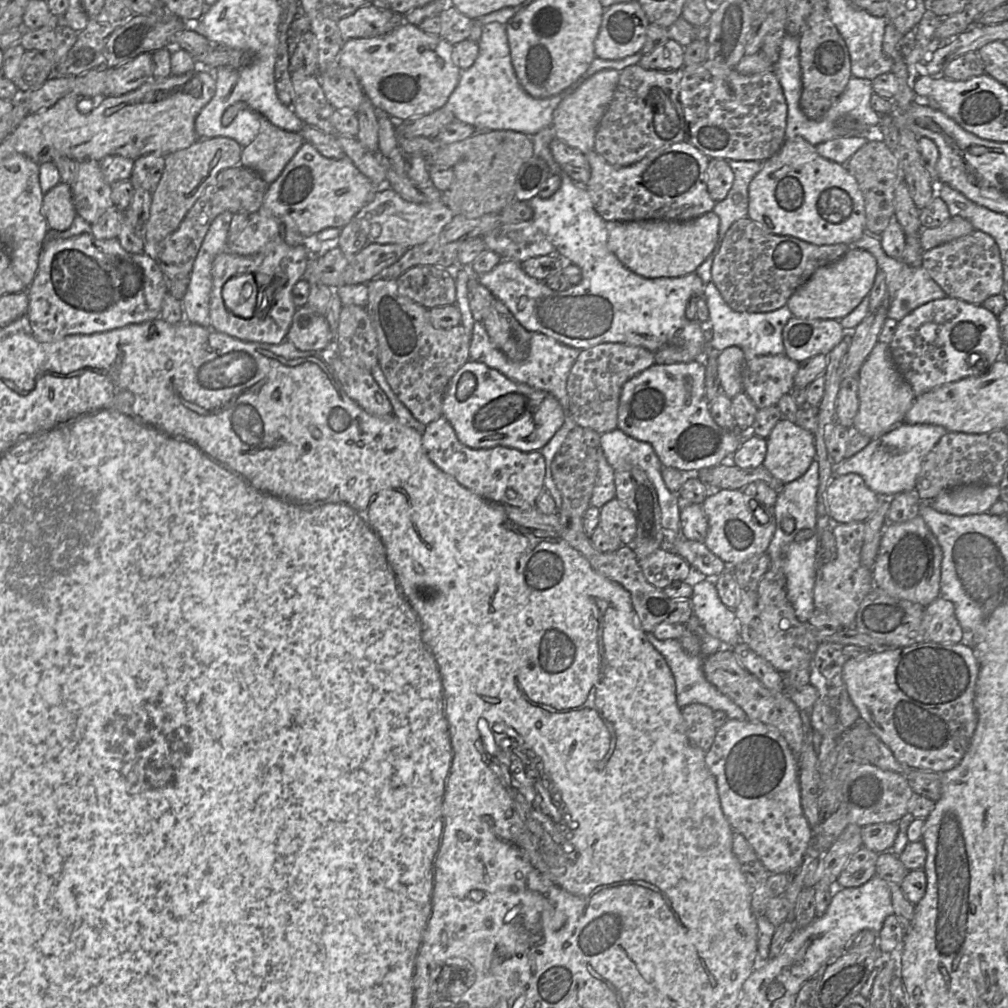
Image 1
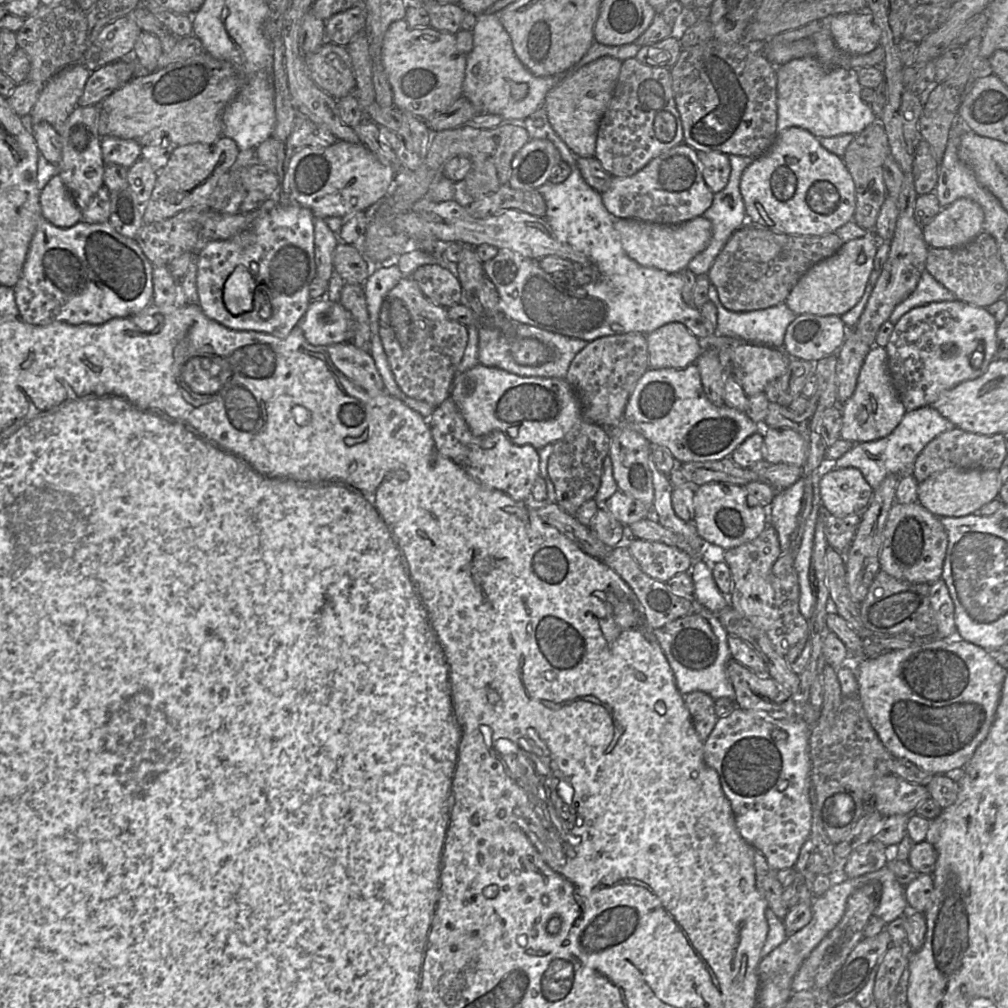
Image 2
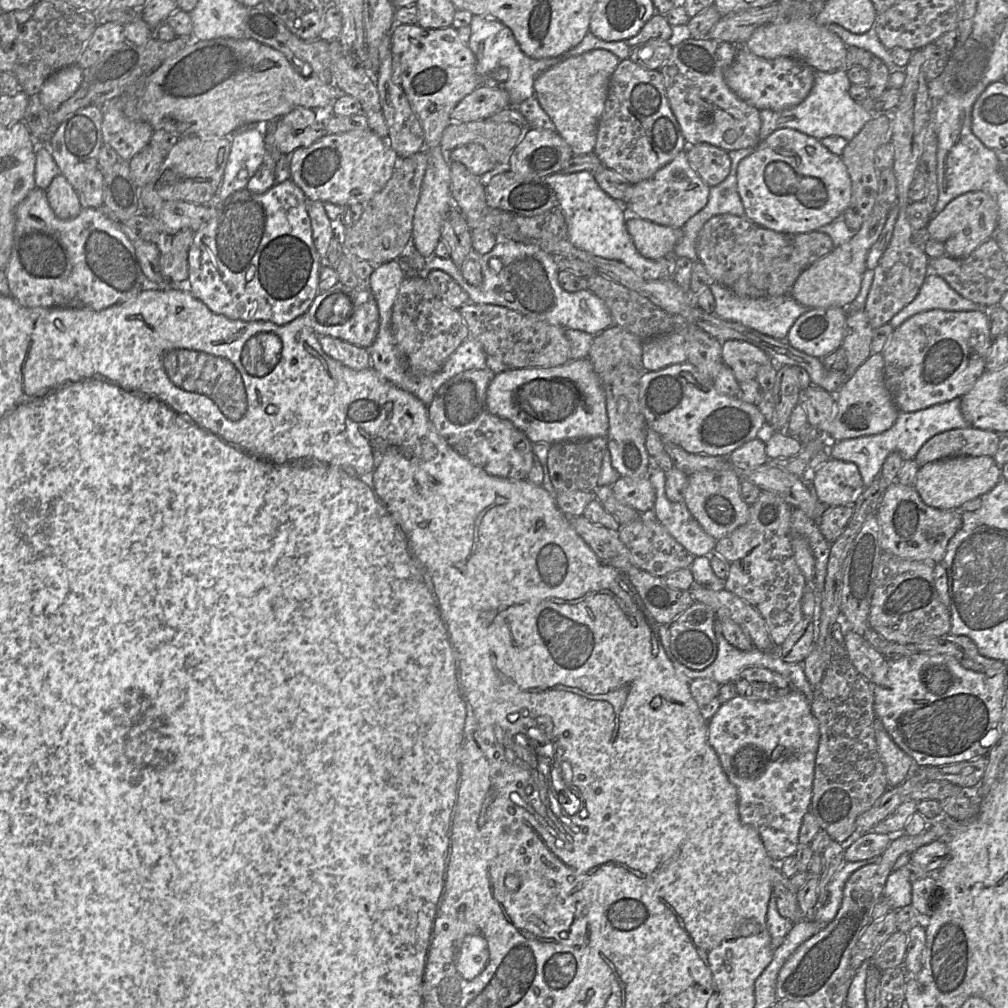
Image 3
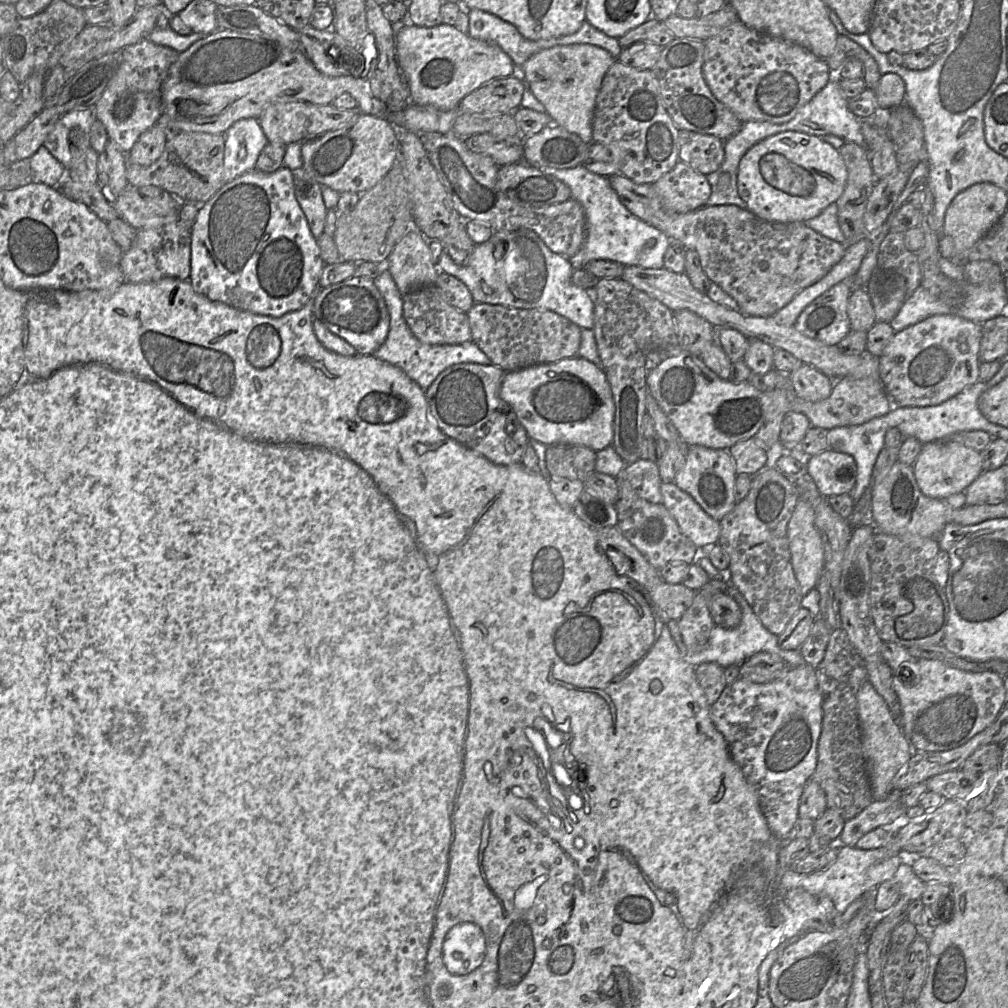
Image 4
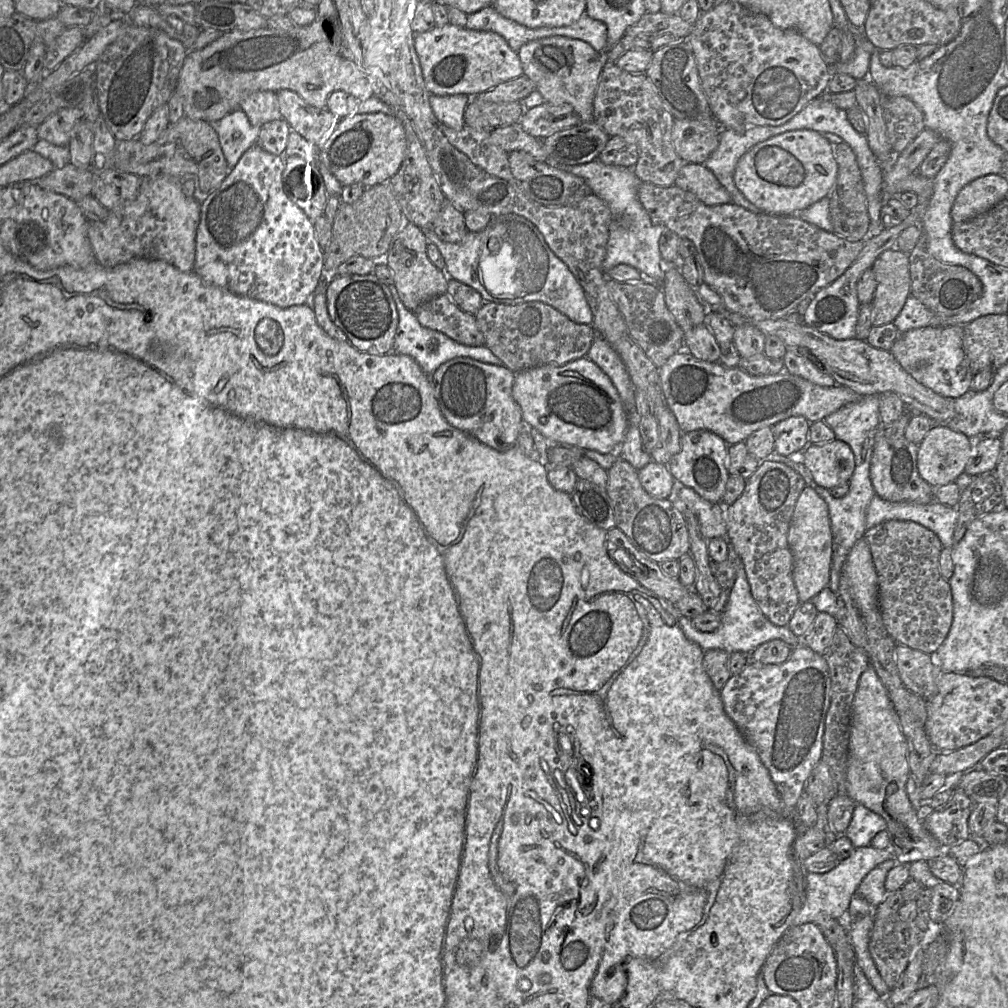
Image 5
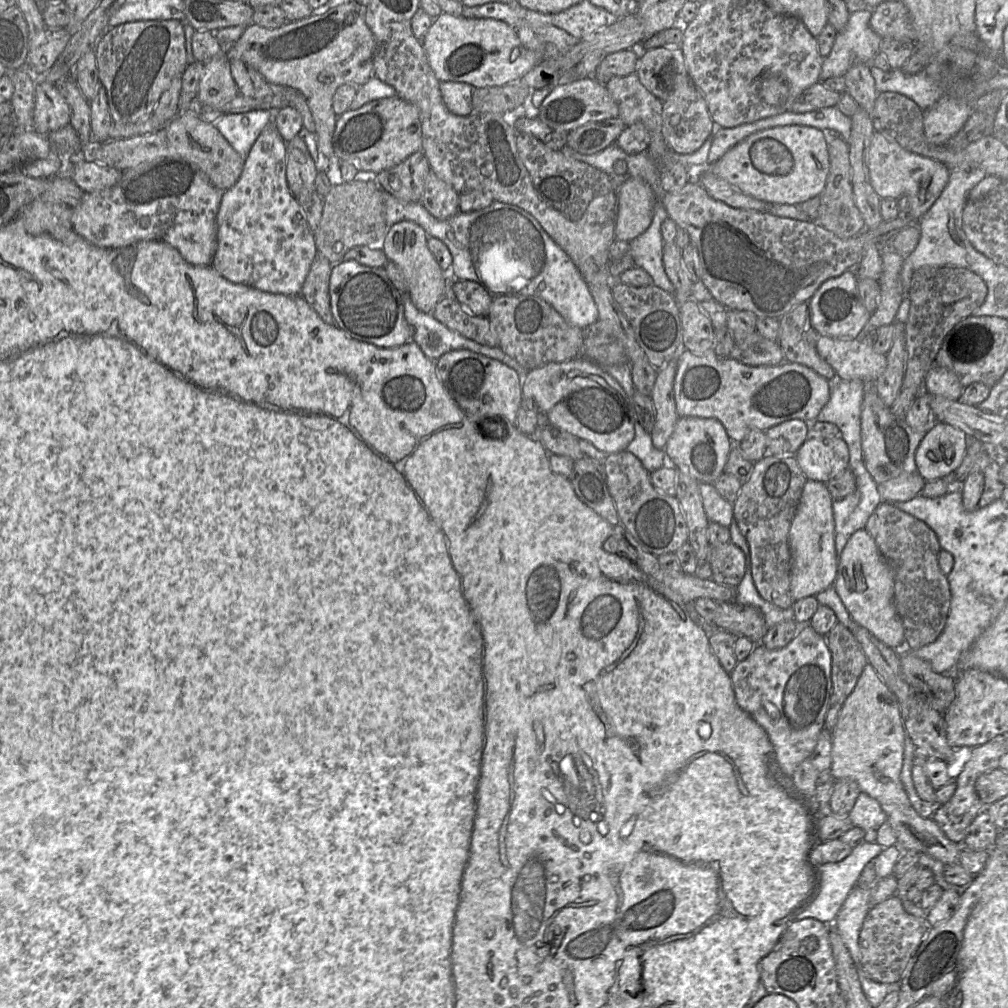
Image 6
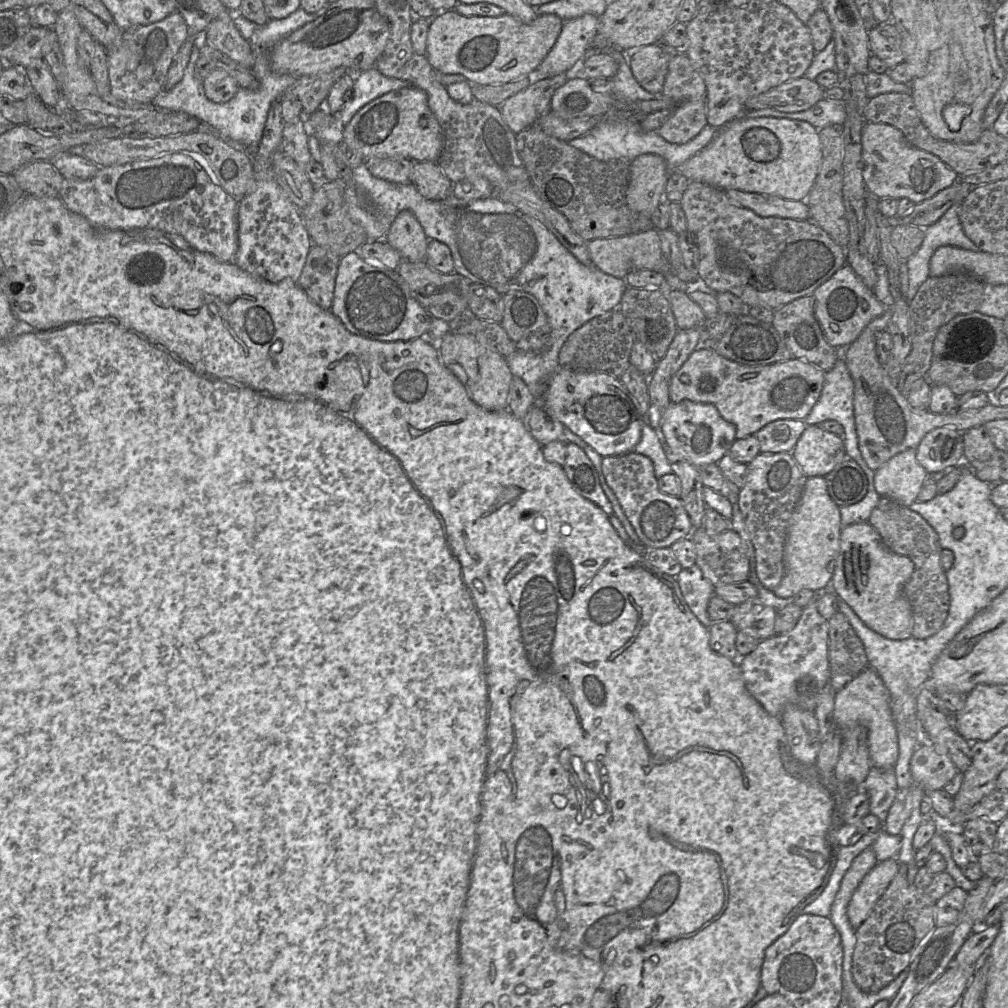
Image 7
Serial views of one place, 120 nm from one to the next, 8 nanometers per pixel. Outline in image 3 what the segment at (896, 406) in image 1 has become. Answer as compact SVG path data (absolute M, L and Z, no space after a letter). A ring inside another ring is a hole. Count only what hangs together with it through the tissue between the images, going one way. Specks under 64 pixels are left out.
M871 353L839 388L837 415L829 428L820 433L836 441L879 434L894 424L899 412L886 386L883 355Z

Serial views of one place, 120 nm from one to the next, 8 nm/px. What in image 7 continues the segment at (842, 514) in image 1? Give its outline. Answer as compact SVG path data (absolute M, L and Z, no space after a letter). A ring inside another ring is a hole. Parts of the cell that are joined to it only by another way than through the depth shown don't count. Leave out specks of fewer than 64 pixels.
M819 425L806 426L790 453L807 478L825 477L847 457L844 440Z

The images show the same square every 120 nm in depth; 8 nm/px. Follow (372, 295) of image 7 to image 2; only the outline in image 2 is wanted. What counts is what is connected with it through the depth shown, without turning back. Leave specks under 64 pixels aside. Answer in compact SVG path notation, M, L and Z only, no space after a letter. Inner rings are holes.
M327 297L312 300L297 325L313 346L350 342L354 335L351 313L340 302L330 301Z

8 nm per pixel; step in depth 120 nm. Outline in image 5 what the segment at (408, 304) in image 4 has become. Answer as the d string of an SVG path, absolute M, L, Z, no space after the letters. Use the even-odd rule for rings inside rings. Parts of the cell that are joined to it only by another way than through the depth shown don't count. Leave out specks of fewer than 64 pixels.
M447 294L424 302L413 313L423 327L441 332L458 343L468 346L485 344L474 315L460 309Z

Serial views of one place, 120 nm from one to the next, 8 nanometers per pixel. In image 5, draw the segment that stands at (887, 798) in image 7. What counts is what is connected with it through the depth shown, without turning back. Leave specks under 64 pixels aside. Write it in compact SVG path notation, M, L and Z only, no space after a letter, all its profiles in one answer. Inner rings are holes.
M857 803L844 835L850 839L854 848L857 848L870 845L874 836L883 830L887 830L885 819Z

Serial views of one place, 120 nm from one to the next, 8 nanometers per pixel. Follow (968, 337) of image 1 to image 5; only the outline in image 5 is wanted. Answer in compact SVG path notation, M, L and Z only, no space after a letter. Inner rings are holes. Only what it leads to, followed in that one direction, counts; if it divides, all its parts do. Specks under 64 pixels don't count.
M927 326L899 334L890 352L917 382L947 398L959 398L971 387L974 374L963 345L963 326Z

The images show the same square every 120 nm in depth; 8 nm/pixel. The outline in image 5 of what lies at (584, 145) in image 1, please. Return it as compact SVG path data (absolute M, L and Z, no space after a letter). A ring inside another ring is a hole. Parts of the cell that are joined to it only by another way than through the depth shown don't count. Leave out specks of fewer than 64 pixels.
M565 36L530 41L518 53L523 74L535 83L536 90L548 103L569 104L581 119L581 123L594 121L594 98L605 64L605 54L603 56L585 41Z

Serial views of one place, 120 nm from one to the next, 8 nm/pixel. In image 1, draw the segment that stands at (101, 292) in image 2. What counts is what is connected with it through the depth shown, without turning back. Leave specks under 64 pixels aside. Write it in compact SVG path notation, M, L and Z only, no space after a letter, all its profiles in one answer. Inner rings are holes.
M83 233L45 243L33 281L26 289L29 297L26 316L34 338L40 342L56 342L68 335L101 333L157 319L168 290L168 278L148 253L132 254L123 249L117 238L96 239L90 233Z

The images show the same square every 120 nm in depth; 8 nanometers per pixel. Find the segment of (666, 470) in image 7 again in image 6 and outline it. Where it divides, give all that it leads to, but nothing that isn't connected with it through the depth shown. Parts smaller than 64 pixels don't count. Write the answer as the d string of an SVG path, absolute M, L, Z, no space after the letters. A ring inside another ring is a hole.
M637 419L634 428L634 438L625 450L634 454L649 473L662 468L665 458L664 449L658 449L653 445L651 433L647 432Z

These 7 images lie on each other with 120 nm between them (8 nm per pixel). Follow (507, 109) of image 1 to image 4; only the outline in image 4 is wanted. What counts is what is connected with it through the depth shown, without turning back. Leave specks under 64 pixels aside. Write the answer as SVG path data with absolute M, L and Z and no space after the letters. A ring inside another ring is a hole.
M471 9L468 13L469 17L469 32L468 34L478 40L494 43L498 45L504 52L506 52L510 58L512 59L513 63L517 68L521 68L524 63L533 55L537 54L538 52L549 49L555 46L562 46L562 44L557 45L557 40L558 39L564 39L564 38L571 38L571 37L552 37L549 39L541 39L541 40L529 40L525 38L519 30L511 23L491 14L486 11L482 11L479 9Z

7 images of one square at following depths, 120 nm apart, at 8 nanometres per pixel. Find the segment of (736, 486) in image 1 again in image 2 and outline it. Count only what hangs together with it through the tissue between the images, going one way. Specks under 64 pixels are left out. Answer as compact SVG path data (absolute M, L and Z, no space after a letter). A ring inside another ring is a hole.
M765 459L749 468L761 477L759 482L769 482L776 490L788 488L802 476L802 467L786 463L770 463Z

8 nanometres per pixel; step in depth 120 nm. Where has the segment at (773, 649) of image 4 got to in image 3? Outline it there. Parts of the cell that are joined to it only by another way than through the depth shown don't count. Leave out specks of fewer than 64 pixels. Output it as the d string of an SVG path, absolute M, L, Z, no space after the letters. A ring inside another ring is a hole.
M718 619L714 620L714 632L717 640L717 656L712 664L710 664L707 668L703 670L692 670L690 668L687 668L683 664L681 664L671 653L670 651L670 632L669 632L669 625L662 624L658 626L658 633L661 638L661 642L663 645L663 648L665 650L665 653L671 663L673 664L673 667L676 671L676 674L687 683L692 682L692 680L696 678L709 678L720 685L728 682L734 682L735 678L739 673L741 673L744 669L748 667L761 667L766 668L772 672L776 672L780 674L781 676L787 678L793 685L793 690L798 690L802 692L809 701L812 702L813 700L813 687L809 684L805 673L803 671L803 665L802 663L788 663L783 661L778 654L778 647L774 647L774 651L761 651L757 649L756 647L752 647L748 651L742 651L738 648L731 645L723 636L721 624L718 621Z

